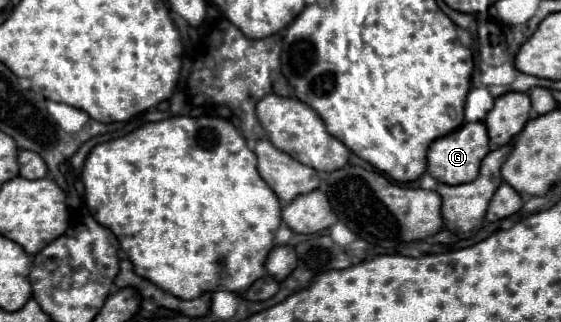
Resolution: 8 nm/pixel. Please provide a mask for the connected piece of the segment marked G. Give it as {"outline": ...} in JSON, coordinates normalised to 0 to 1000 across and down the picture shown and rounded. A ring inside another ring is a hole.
{"outline":[[[829,379],[822,398],[807,404],[804,416],[779,429],[761,478],[761,503],[765,522],[761,534],[793,571],[829,571],[850,553],[854,540],[854,516],[857,497],[868,484],[872,472],[872,422],[868,422],[868,398],[861,379]]]}

